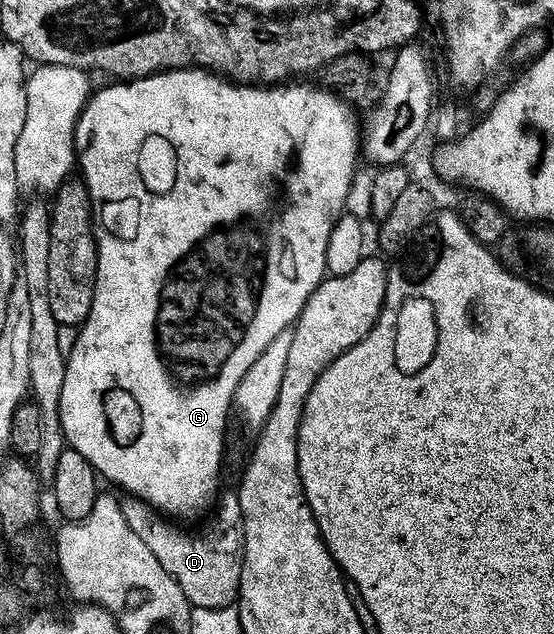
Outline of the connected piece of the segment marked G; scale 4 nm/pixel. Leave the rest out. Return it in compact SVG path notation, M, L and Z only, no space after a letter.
M200 67L190 69L169 69L161 73L150 73L148 77L136 77L134 79L123 79L119 85L107 85L104 89L96 88L91 96L87 98L79 121L75 125L75 147L81 151L77 157L78 168L83 168L81 179L87 187L87 194L91 197L91 208L97 218L97 244L99 246L99 262L95 272L95 294L93 295L93 307L89 315L78 326L75 337L75 346L70 346L66 354L67 370L65 371L65 387L61 387L61 399L59 400L59 422L63 427L63 435L66 444L72 449L81 451L85 459L94 467L96 474L108 477L115 485L120 485L124 494L132 497L140 497L143 501L149 502L154 509L171 519L183 519L179 517L199 517L207 508L210 510L216 504L219 489L219 468L223 465L223 436L227 433L227 416L232 416L235 392L253 359L277 339L281 331L292 328L299 312L305 307L309 295L322 281L328 272L326 265L326 248L329 245L330 233L335 224L345 213L347 207L347 196L349 195L349 183L353 179L355 170L361 161L361 121L355 113L338 97L338 92L327 87L315 85L291 85L295 83L275 83L270 87L264 87L259 83L236 83L226 76L215 71L208 71Z

